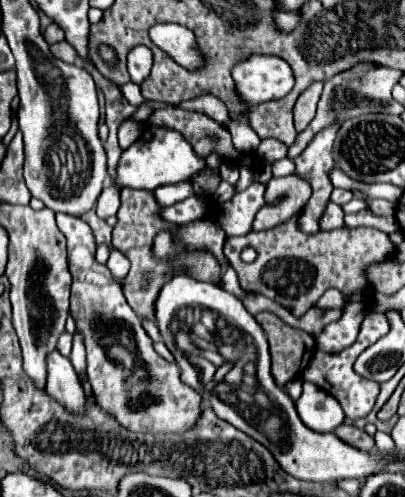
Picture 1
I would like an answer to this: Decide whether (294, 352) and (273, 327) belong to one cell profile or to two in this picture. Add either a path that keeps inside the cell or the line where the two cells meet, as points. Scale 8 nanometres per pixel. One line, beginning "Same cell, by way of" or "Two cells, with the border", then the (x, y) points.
Same cell, by way of (282, 345)

